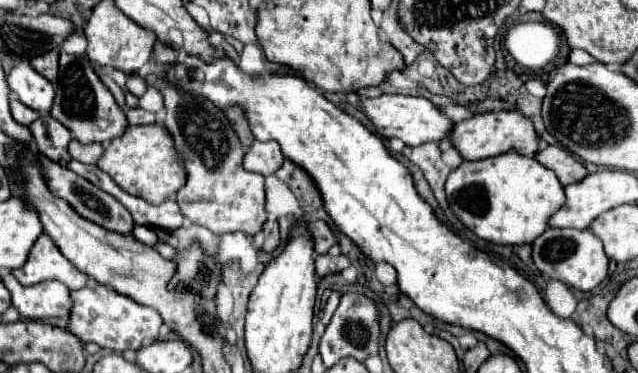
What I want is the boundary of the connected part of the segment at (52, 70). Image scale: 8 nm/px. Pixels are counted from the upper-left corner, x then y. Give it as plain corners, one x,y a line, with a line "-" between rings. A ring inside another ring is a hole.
50,50
48,54
40,54
40,56
32,58
30,64
44,78
48,78
50,82
56,82
56,78
58,78
58,50

